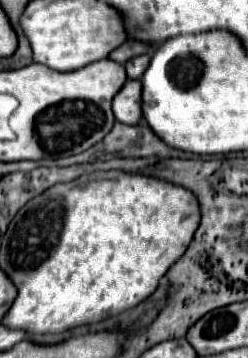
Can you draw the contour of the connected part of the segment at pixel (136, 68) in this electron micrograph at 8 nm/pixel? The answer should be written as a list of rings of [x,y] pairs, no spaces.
[[[136,56],[132,60],[126,62],[126,72],[128,72],[128,78],[142,78],[144,70],[148,68],[148,62],[150,62],[150,56]]]

